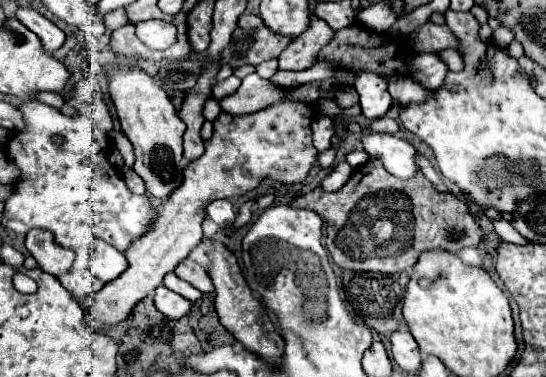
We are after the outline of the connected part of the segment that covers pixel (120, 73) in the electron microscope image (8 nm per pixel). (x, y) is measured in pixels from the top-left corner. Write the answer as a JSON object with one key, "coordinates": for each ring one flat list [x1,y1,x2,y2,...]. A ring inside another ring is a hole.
{"coordinates":[[116,67,108,71,108,77,110,77,112,103,116,107,122,131,128,137,128,141,134,145,136,163,132,169,144,179,146,191,152,197,166,201,172,195,172,191,178,189,182,183,184,123,178,117,168,95,144,71]]}

